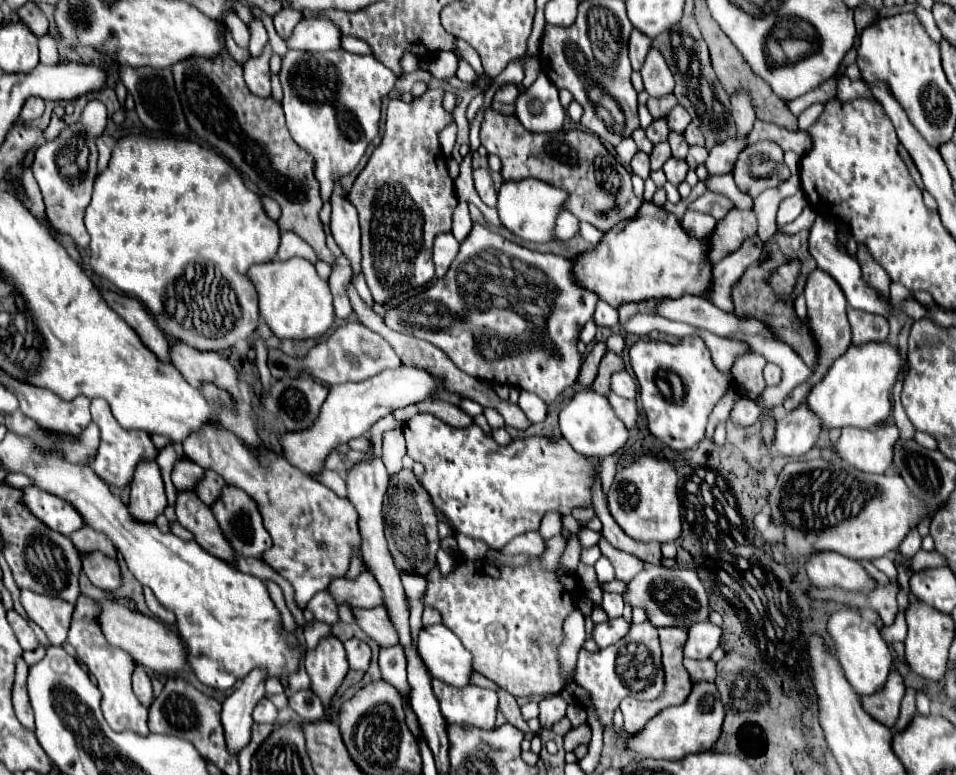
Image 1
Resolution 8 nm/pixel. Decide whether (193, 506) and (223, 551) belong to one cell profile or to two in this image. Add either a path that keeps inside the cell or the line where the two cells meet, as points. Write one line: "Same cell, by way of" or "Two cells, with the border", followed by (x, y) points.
Same cell, by way of (202, 508)

